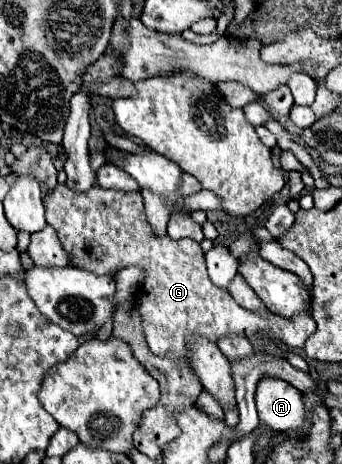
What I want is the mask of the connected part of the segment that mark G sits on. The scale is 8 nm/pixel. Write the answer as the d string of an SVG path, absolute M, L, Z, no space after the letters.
M58 184L52 194L44 196L44 210L46 222L56 230L72 266L110 276L124 266L140 266L144 270L144 290L140 292L138 308L140 318L144 318L148 348L156 356L176 358L178 362L186 362L186 366L190 366L188 344L196 336L204 336L210 342L218 342L224 336L270 336L290 348L302 348L316 330L316 322L308 312L282 318L268 310L264 314L252 314L236 304L228 290L220 290L208 278L204 252L196 240L172 240L168 234L154 234L150 222L146 220L140 192L94 186L84 194L76 194L76 190L68 190L66 184Z

